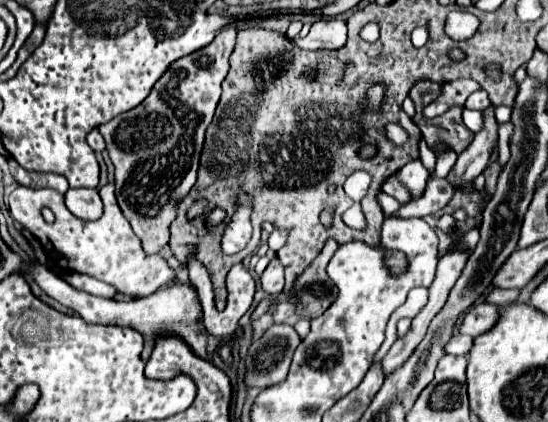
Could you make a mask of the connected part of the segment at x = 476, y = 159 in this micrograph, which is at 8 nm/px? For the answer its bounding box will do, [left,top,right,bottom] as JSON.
[447,105,499,187]

